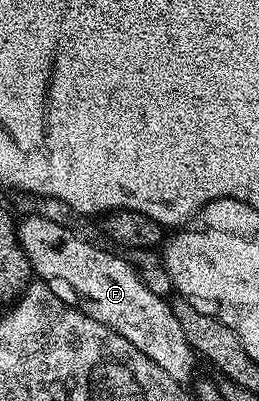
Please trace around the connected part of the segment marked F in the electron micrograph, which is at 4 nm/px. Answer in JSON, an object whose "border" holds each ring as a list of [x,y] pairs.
{"border":[[[28,213],[24,220],[19,220],[16,235],[35,278],[62,297],[62,301],[79,307],[94,317],[94,321],[102,321],[102,325],[126,337],[134,349],[146,353],[146,357],[150,357],[158,369],[170,373],[174,381],[191,384],[197,374],[198,356],[190,341],[186,341],[186,333],[182,333],[182,325],[178,325],[178,317],[174,317],[171,302],[165,296],[150,293],[140,279],[140,271],[125,260],[123,254],[112,249],[103,251],[74,231],[71,226],[55,224],[35,213]]]}

